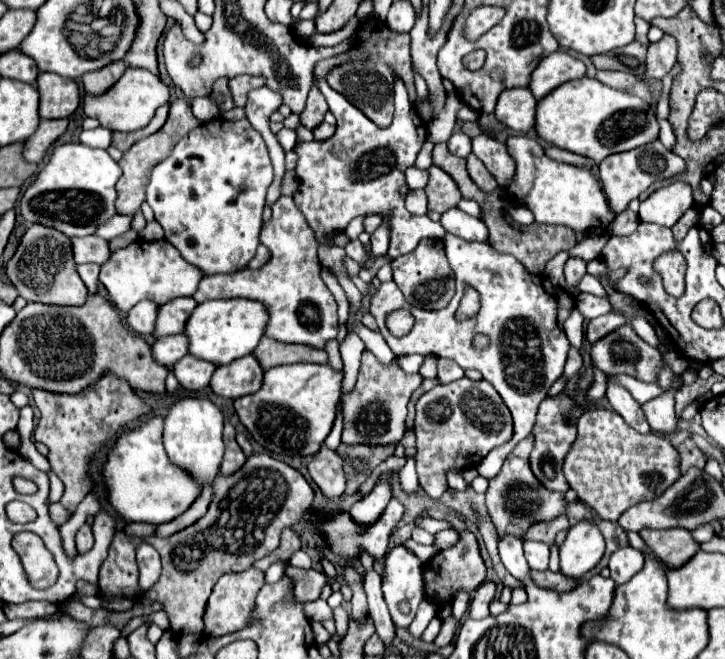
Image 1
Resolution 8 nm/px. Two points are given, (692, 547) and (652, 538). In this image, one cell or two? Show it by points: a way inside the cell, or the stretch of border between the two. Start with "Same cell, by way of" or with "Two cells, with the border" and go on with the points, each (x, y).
Same cell, by way of (670, 547)

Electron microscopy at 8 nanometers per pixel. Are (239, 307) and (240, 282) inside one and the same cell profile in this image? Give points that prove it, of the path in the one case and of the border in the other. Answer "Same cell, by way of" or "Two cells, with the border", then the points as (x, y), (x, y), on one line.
Two cells, with the border (212, 300), (229, 300), (234, 298), (247, 298), (248, 300), (257, 300), (259, 303), (265, 304), (267, 312)

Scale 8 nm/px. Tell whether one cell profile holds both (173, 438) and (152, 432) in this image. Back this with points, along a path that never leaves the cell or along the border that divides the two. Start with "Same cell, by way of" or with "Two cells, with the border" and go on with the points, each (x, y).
Two cells, with the border (165, 417), (163, 445), (170, 462), (192, 476), (202, 490)

